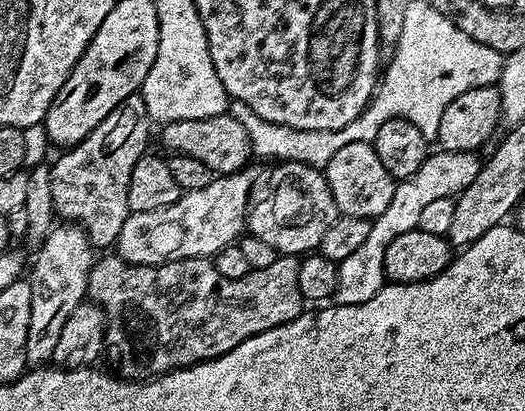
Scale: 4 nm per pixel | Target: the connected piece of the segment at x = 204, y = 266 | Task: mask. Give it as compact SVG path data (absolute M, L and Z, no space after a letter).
M118 255L101 257L94 262L88 275L86 296L103 308L107 320L103 340L105 361L112 365L108 366L118 376L128 381L145 381L202 361L214 361L245 343L245 339L297 319L305 309L301 287L297 287L300 258L295 255L279 255L269 267L252 269L241 275L241 279L225 279L225 275L217 275L214 260L205 257L153 265L131 265Z

